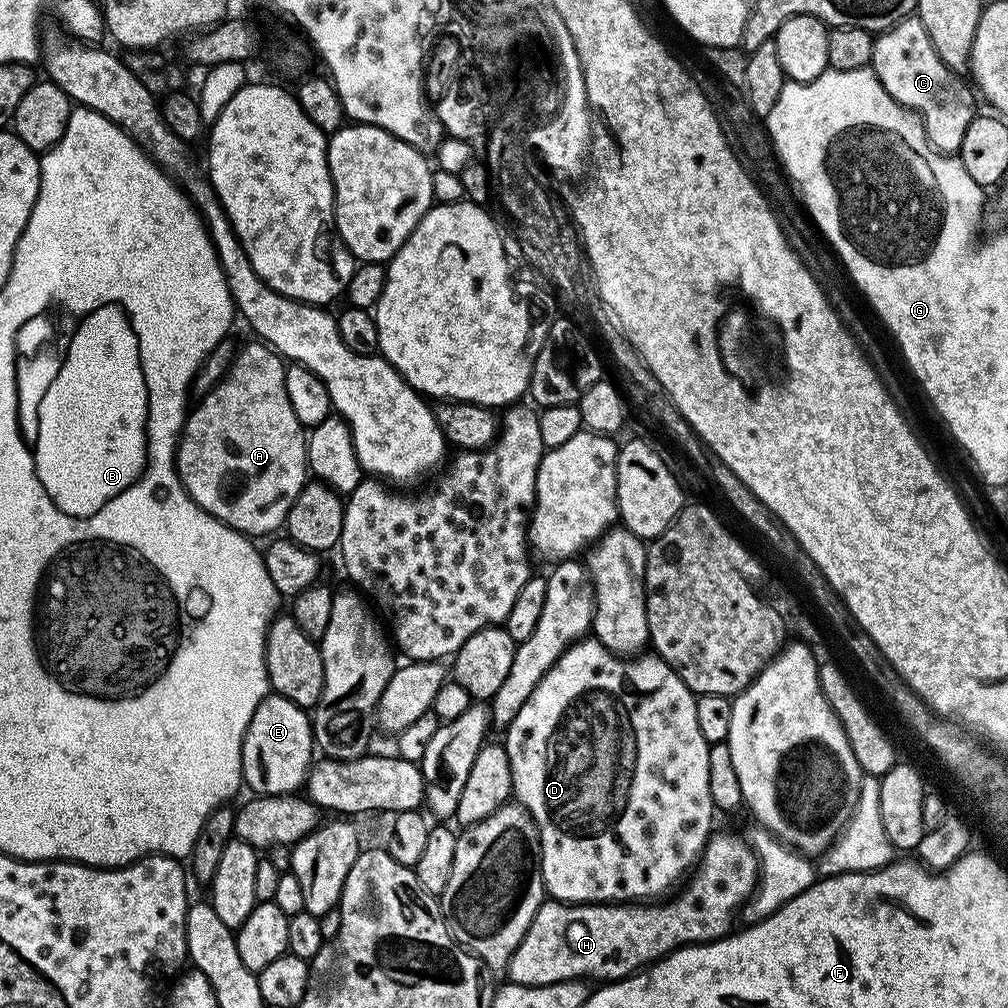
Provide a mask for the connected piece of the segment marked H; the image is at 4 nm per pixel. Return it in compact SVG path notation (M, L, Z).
M719 832L709 836L690 879L683 885L684 893L673 895L667 902L566 904L545 899L510 958L507 979L522 986L546 986L577 978L588 982L624 980L675 948L709 944L729 935L734 928L732 920L734 924L734 917L756 891L760 863L743 835Z

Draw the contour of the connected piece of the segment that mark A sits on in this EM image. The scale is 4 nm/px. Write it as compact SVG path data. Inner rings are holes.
M255 342L256 344L248 344L239 349L236 357L232 359L232 366L227 376L222 382L218 382L218 386L209 396L203 397L200 404L191 409L187 413L184 421L184 430L180 433L180 443L176 446L176 472L180 475L180 481L184 483L184 488L188 492L195 504L202 506L202 510L210 513L215 520L233 528L235 532L243 532L249 538L257 538L256 536L264 536L267 532L272 532L275 528L283 529L285 527L288 511L290 506L298 498L298 494L303 490L306 481L309 479L308 455L306 454L306 446L308 445L308 437L306 435L305 425L298 422L298 414L294 414L294 406L290 406L290 394L286 394L286 378L284 370L285 361L263 342Z

